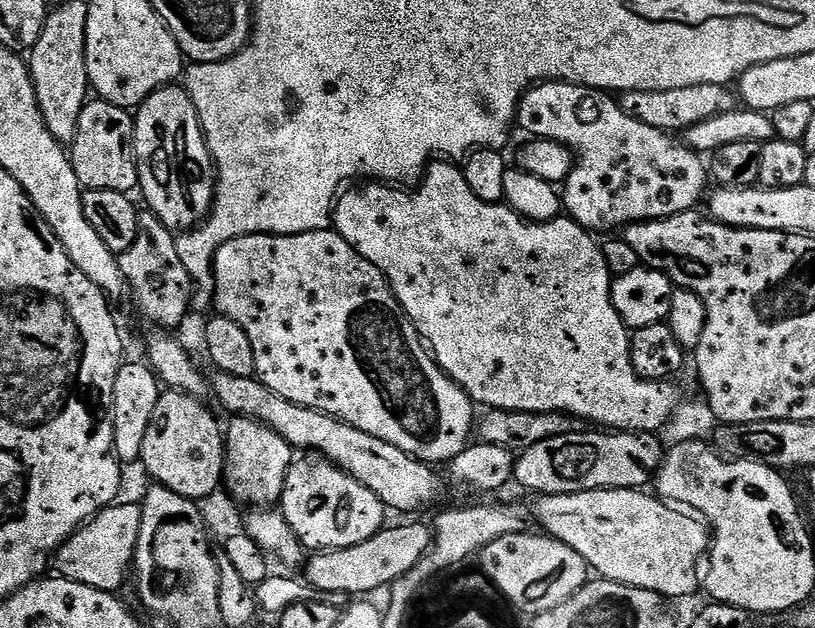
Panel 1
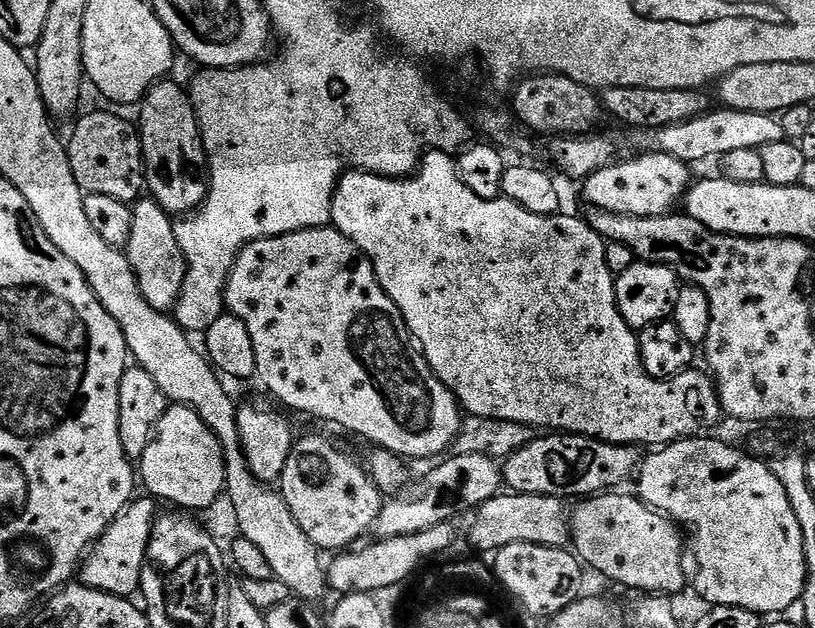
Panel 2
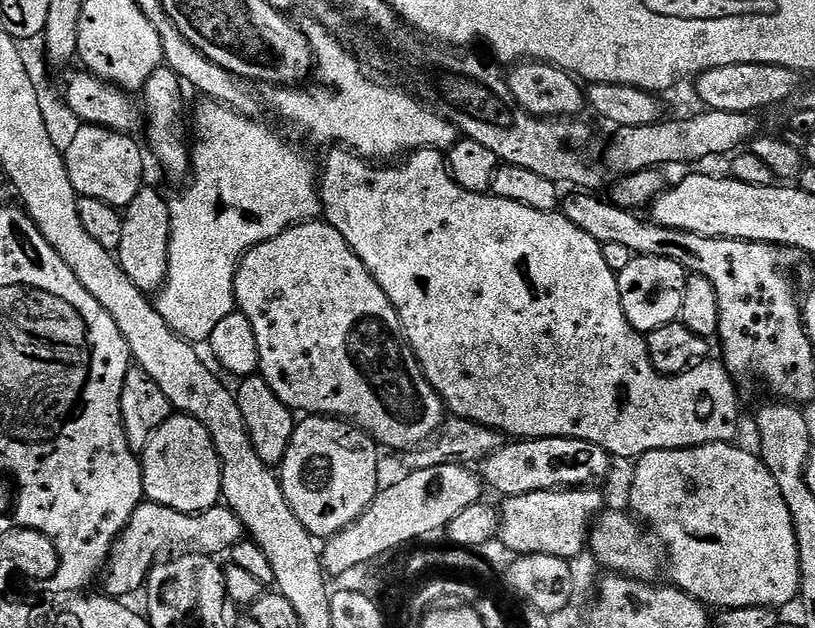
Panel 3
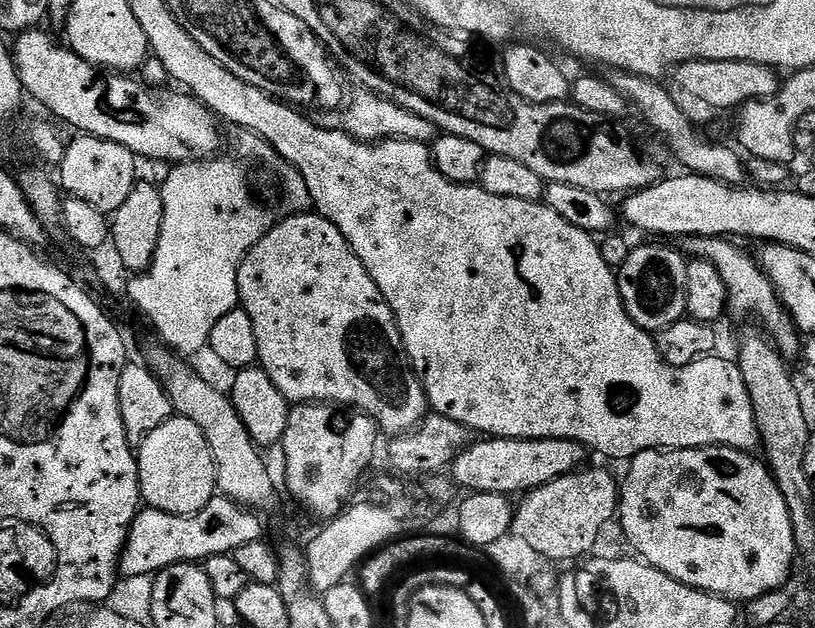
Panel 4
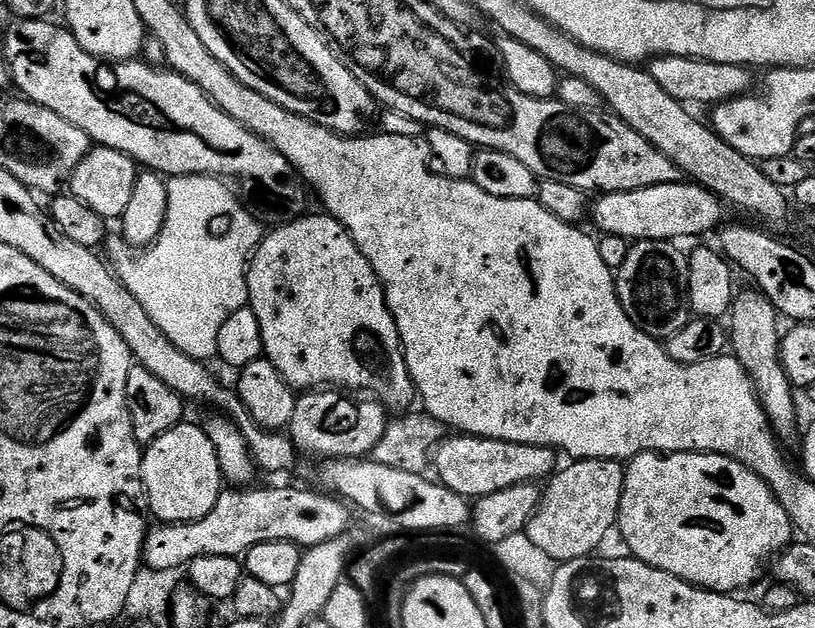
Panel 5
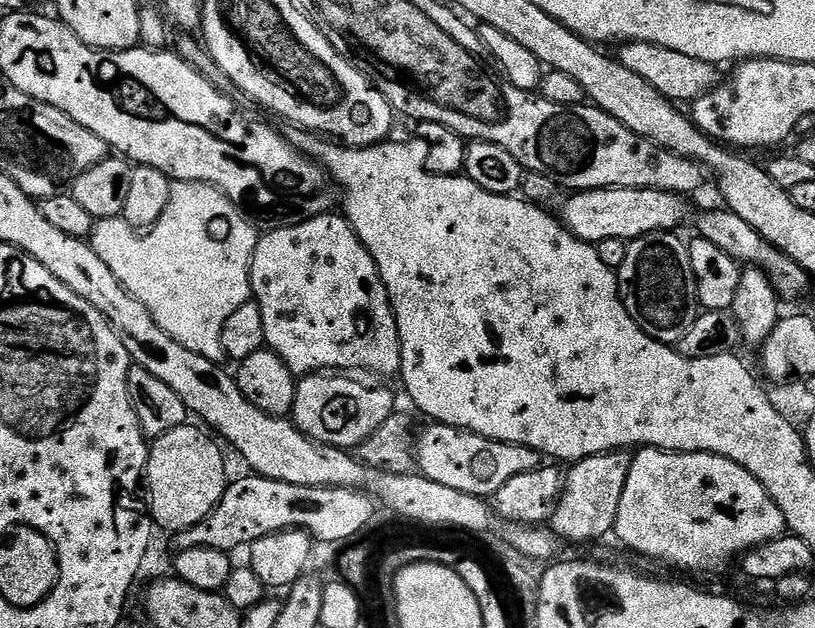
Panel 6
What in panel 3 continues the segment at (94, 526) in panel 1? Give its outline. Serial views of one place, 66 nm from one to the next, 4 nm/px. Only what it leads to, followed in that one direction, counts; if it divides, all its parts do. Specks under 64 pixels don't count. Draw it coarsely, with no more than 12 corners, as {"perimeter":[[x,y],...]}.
{"perimeter":[[142,502],[102,576],[140,592],[173,554],[216,558],[245,539],[226,506],[193,514]]}

